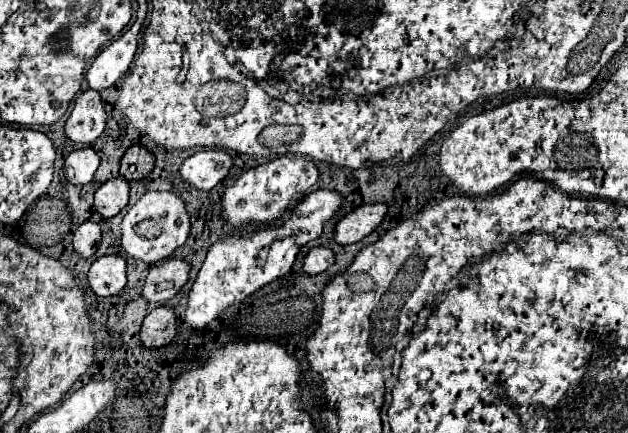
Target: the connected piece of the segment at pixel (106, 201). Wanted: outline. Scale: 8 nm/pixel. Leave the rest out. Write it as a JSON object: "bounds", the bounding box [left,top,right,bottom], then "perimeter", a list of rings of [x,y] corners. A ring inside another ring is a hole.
{"bounds":[95,177,129,217],"perimeter":[[[115,177],[105,181],[95,191],[95,209],[103,217],[115,217],[129,201],[129,185],[123,177]]]}

